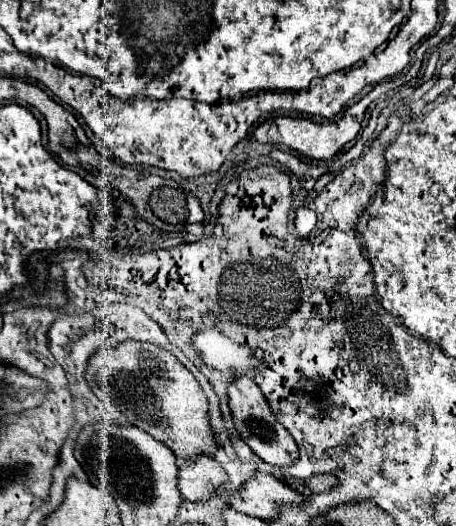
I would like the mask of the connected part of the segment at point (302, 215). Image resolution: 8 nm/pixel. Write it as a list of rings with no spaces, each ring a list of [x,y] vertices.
[[[300,206],[296,210],[296,218],[294,218],[294,228],[300,236],[308,236],[312,232],[312,228],[316,226],[316,212],[306,208],[306,206]]]

